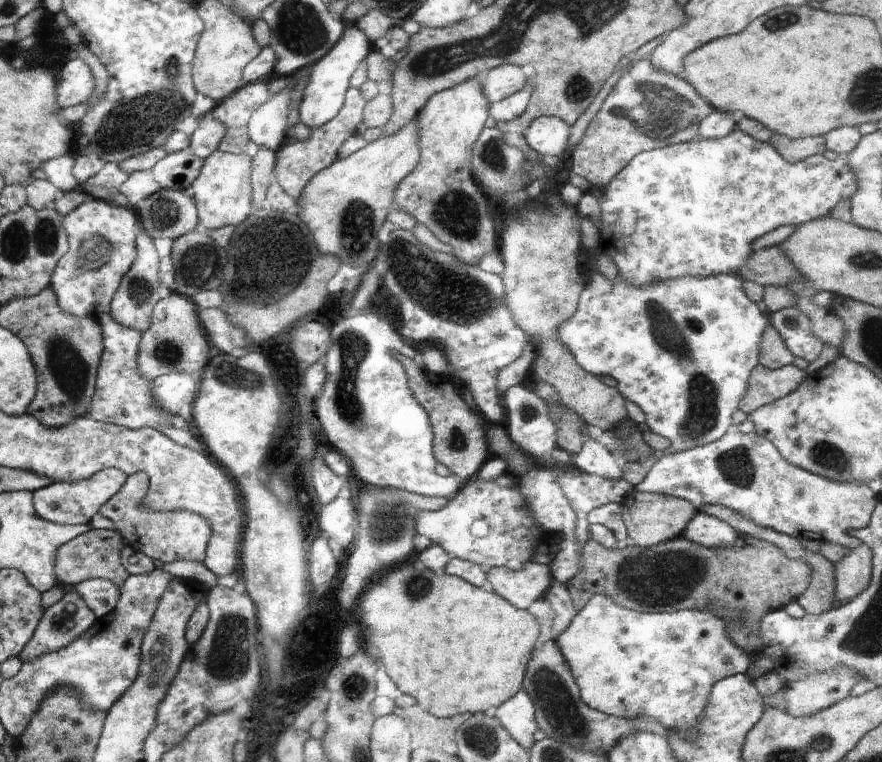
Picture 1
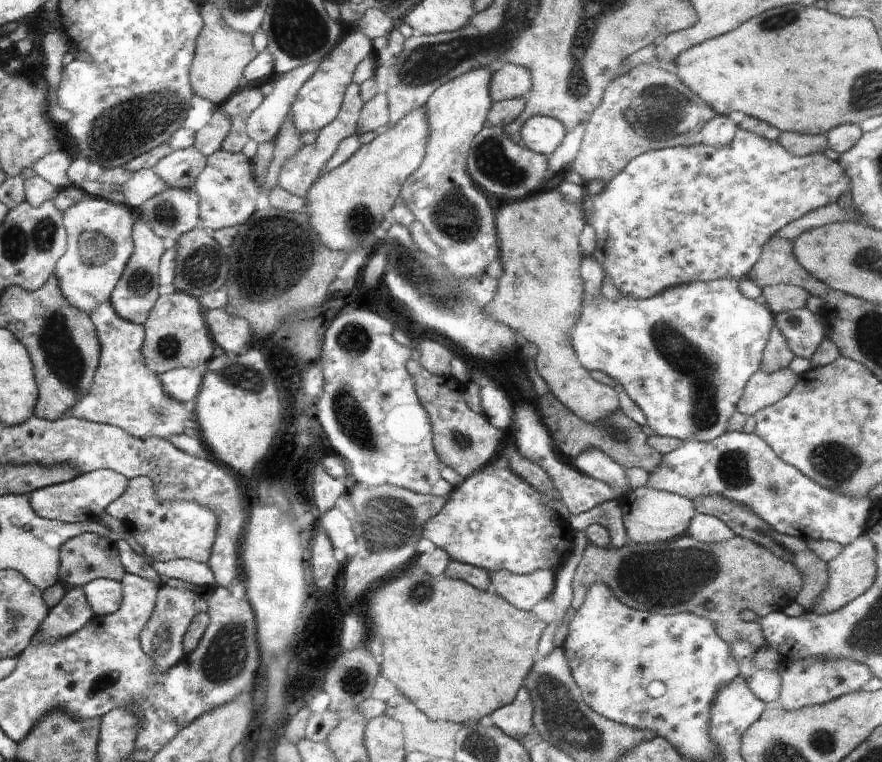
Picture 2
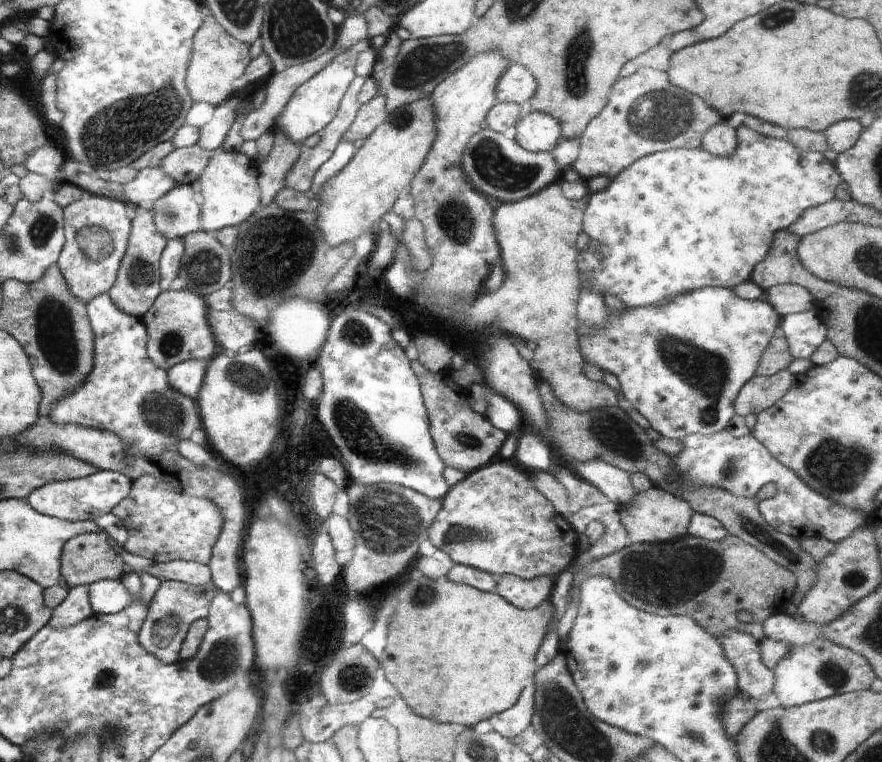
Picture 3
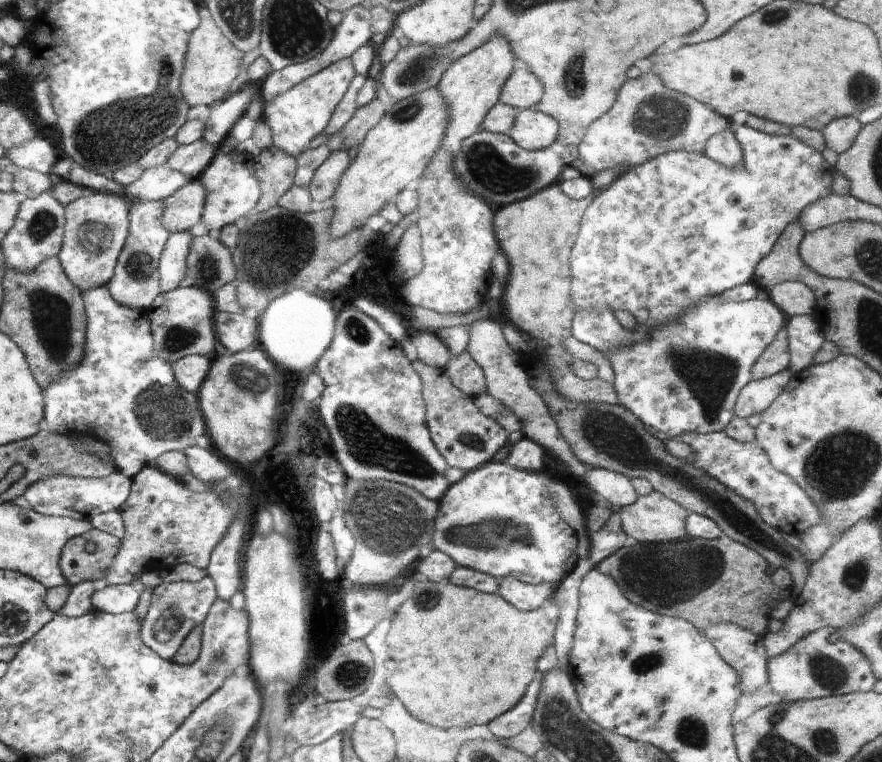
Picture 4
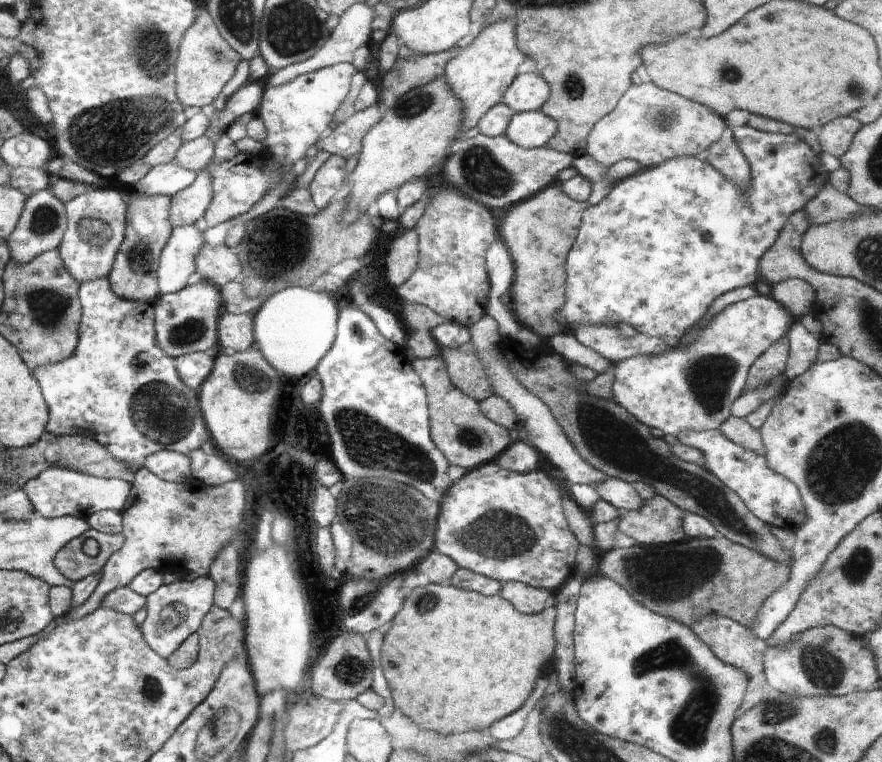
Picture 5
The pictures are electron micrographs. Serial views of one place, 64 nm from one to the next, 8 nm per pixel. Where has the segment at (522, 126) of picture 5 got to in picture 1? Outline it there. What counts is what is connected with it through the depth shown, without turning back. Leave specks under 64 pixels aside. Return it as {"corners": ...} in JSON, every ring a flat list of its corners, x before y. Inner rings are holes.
{"corners":[[542,116,530,122,525,131,528,149,542,156,560,156,570,148,569,135,571,127,560,118]]}

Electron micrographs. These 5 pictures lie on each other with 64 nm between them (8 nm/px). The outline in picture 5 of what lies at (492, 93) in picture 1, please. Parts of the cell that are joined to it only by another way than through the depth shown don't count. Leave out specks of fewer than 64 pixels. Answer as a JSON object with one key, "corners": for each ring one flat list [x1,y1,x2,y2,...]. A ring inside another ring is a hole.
{"corners":[[520,74,516,82,510,84,503,97,503,104,514,113,538,111,545,106,550,94,550,86,542,76,536,74]]}

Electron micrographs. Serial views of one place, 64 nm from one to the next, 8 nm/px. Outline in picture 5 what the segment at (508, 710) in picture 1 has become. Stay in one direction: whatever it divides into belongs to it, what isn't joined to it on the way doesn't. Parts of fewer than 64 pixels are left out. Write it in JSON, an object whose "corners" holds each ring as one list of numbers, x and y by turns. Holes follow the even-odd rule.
{"corners":[[540,678,540,680,536,682,536,688,532,690,528,702,526,702,520,710,516,710,514,714,510,714,510,716,504,718,502,722,496,722,494,726,490,726,490,734,492,734,495,741,500,741,504,744,508,740,515,738,521,732,526,718,543,698,542,694,545,694,547,690,546,686,548,686,548,678]]}

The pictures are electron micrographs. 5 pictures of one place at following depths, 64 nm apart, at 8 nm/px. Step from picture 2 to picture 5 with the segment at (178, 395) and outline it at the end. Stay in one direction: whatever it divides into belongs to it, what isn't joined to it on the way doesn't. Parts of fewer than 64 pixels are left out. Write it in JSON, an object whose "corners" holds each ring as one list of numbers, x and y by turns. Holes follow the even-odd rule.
{"corners":[[220,346,218,347,210,348,208,351,184,354,175,358,175,368,180,379,196,394,213,370,215,358,223,353]]}

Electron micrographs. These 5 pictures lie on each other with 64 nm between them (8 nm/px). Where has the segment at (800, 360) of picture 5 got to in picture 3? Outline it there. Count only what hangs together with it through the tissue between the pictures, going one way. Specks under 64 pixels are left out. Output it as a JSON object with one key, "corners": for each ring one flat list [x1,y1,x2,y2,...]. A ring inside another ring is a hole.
{"corners":[[811,310,781,318,781,328,793,359,810,359,817,348,827,340,827,329,817,315]]}

